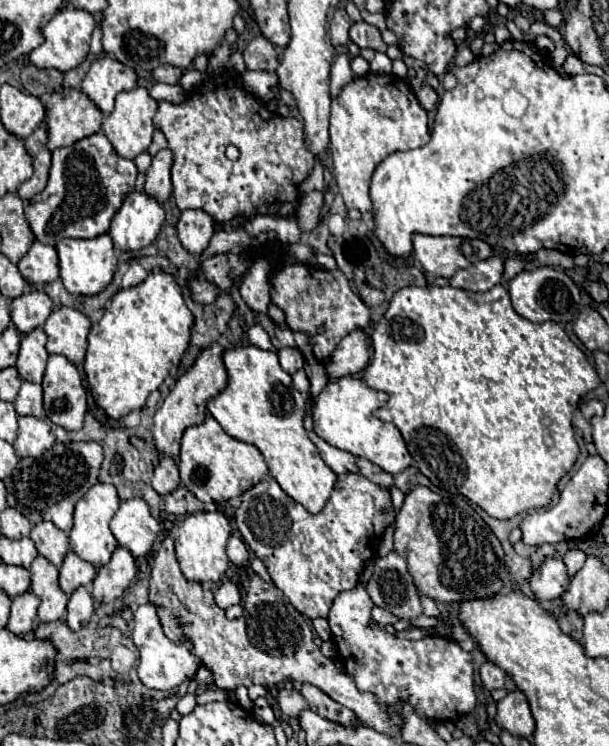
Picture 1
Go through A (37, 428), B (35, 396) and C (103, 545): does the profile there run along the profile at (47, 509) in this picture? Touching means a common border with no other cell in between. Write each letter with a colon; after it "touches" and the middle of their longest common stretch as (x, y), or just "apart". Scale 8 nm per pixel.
A: touches (40, 454)
B: apart
C: touches (75, 505)

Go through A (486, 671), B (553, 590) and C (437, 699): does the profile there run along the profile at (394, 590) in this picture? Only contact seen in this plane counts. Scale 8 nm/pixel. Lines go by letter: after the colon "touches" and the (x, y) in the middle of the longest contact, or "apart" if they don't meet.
A: apart
B: apart
C: touches (368, 595)

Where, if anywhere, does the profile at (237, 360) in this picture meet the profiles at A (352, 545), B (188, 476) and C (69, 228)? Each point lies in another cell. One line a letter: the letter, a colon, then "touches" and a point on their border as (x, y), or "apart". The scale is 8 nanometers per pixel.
A: touches (298, 502)
B: touches (241, 440)
C: apart

